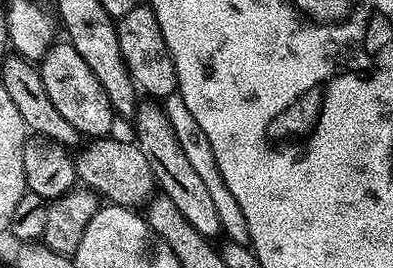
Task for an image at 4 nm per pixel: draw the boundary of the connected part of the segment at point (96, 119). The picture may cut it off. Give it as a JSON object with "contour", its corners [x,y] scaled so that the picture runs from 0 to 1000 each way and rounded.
{"contour":[[[170,157],[135,160],[97,239],[102,287],[117,321],[117,351],[127,351],[127,381],[188,485],[204,493],[214,515],[265,515],[277,504],[290,451],[290,422],[280,396],[280,366],[270,366],[270,336],[260,336],[260,306],[239,291],[229,246],[188,187],[188,172]]]}

